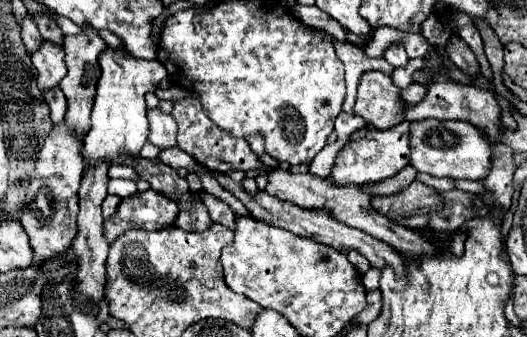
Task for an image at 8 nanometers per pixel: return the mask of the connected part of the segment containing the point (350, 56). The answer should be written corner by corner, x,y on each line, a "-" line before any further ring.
335,40
337,46
337,54
341,58
341,62
345,64
345,80
347,80
347,96
345,96
342,110
351,113
353,104
355,104
355,88
357,88
357,80
361,78
361,74
365,70
379,70
391,76
393,74
393,66
389,64
383,57
367,58
365,52
353,44
341,44

